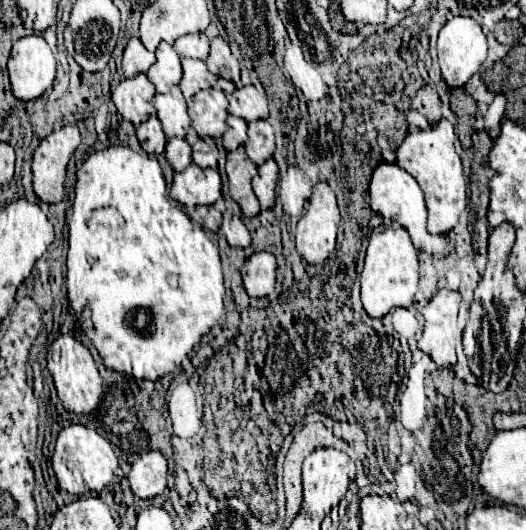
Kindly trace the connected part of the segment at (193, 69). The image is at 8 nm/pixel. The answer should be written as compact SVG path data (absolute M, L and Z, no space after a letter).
M182 59L182 67L184 67L184 77L180 81L180 89L184 93L186 99L194 97L200 89L208 89L208 69L206 63L200 59Z

